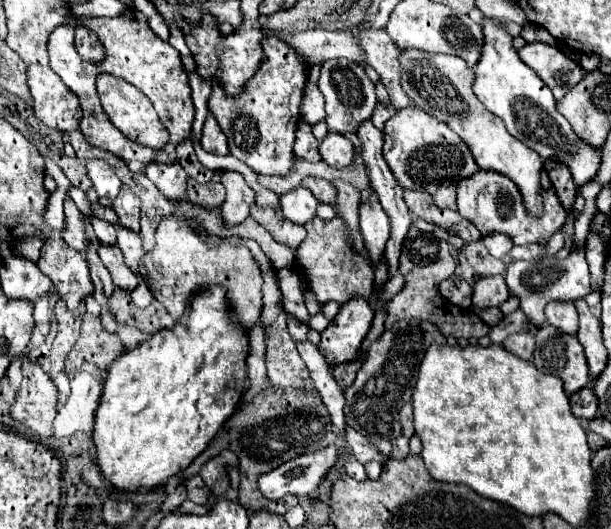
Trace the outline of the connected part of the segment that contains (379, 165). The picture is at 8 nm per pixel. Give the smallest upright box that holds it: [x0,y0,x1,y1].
[357,120,411,276]

